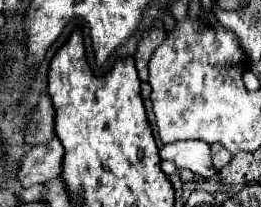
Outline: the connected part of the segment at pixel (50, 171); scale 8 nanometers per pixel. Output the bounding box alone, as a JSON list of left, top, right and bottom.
[19,138,63,188]

